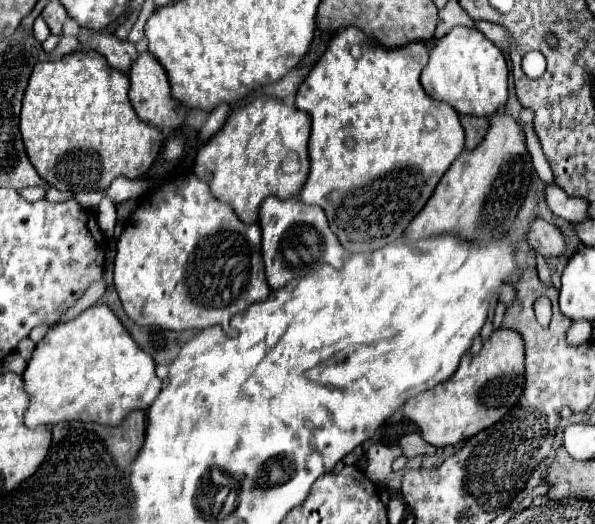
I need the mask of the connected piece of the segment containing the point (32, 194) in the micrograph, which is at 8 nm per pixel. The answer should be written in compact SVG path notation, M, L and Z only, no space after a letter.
M36 185L36 187L26 187L26 189L20 189L18 193L20 193L26 201L38 201L38 199L44 197L46 187L40 187L40 185Z

